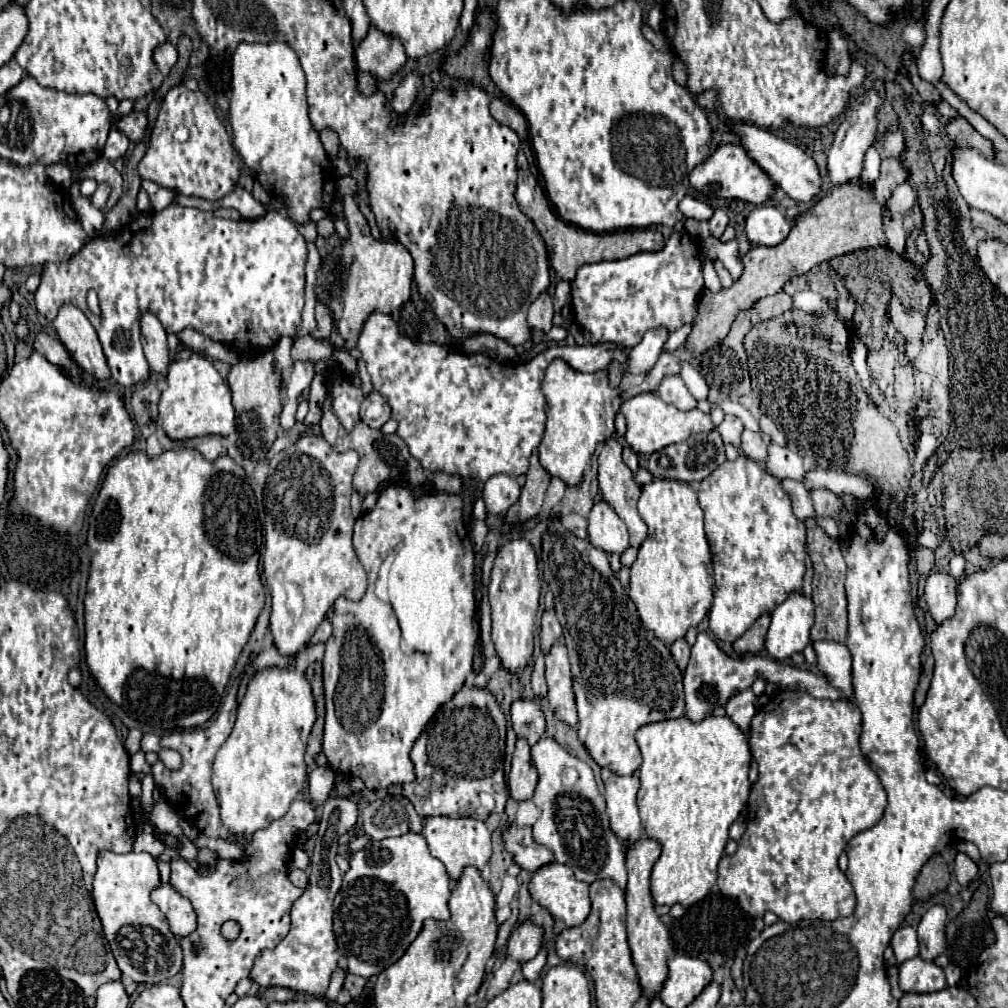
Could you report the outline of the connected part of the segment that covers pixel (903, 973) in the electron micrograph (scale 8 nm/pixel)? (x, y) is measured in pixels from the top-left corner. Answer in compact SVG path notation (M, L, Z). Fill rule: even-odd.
M913 957L899 965L899 987L905 993L931 993L945 989L947 983L941 967L923 957Z

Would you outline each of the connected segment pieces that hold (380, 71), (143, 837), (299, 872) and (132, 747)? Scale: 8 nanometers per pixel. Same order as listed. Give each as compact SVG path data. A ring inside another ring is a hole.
M371 25L365 39L355 49L355 61L359 71L367 71L377 79L389 79L405 65L407 57L395 35L383 33Z
M143 831L135 837L135 843L133 843L133 851L145 851L153 857L159 857L163 853L165 845L151 833L151 831Z
M291 867L291 869L289 869L289 879L291 879L293 885L303 887L303 889L309 885L309 877L307 877L307 873L305 873L303 869L295 869L295 867Z
M131 729L131 731L129 731L129 735L127 735L127 739L125 739L125 747L127 747L127 751L129 751L131 755L139 751L141 737L143 737L143 733L141 733L139 729Z

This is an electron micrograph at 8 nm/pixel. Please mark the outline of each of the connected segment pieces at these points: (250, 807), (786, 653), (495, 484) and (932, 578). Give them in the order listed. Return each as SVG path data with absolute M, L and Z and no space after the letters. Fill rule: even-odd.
M267 667L253 675L247 691L239 703L239 713L235 727L223 747L219 749L213 763L213 789L219 801L221 819L233 833L253 833L265 829L271 821L283 817L289 803L301 793L307 783L305 747L315 723L315 701L311 693L309 679L297 669Z
M793 591L773 613L765 639L765 649L773 659L787 659L793 653L801 653L809 643L809 631L813 627L815 607L811 597L801 591Z
M493 475L483 487L487 513L503 515L519 499L519 483L509 475Z
M931 573L925 585L927 609L937 623L943 623L955 615L957 607L957 579L949 573Z

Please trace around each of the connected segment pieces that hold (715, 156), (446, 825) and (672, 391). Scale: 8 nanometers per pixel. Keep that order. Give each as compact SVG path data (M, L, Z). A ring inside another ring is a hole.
M739 143L721 145L715 153L709 155L709 159L705 159L705 163L701 163L693 169L693 175L689 179L691 179L691 185L707 197L741 199L741 201L749 201L753 205L763 205L775 193L773 179L747 155L743 145L739 145Z
M445 815L427 817L423 835L427 839L431 855L437 857L439 861L443 861L449 877L453 877L453 879L459 879L463 867L467 867L467 865L483 869L491 857L491 831L485 827L483 821L477 821L471 817L457 817L457 819L445 817Z
M667 375L661 381L661 385L657 389L657 395L665 403L671 403L681 411L689 411L689 409L693 409L697 405L695 397L689 393L689 389L687 389L685 381L681 379L681 375Z

